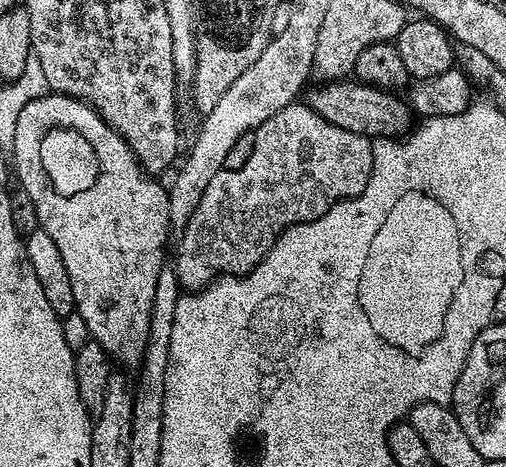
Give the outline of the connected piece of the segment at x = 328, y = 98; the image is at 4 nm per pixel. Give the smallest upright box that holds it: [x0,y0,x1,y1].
[305,80,413,138]

